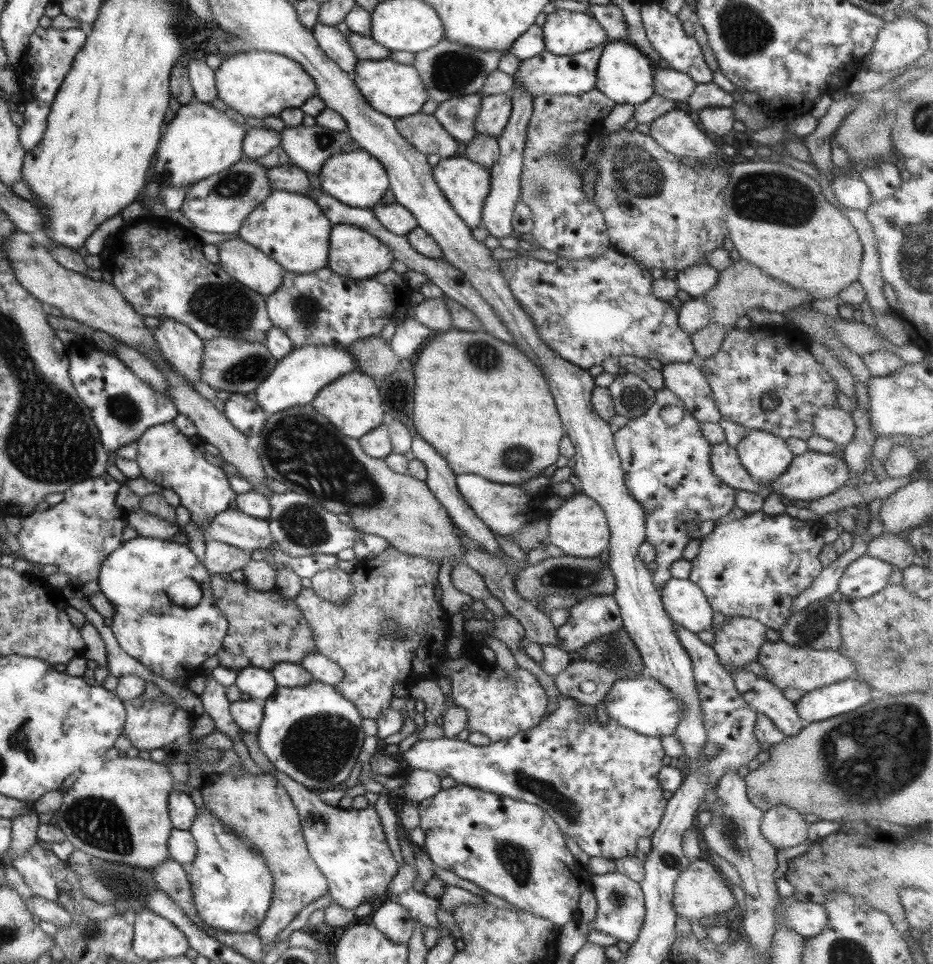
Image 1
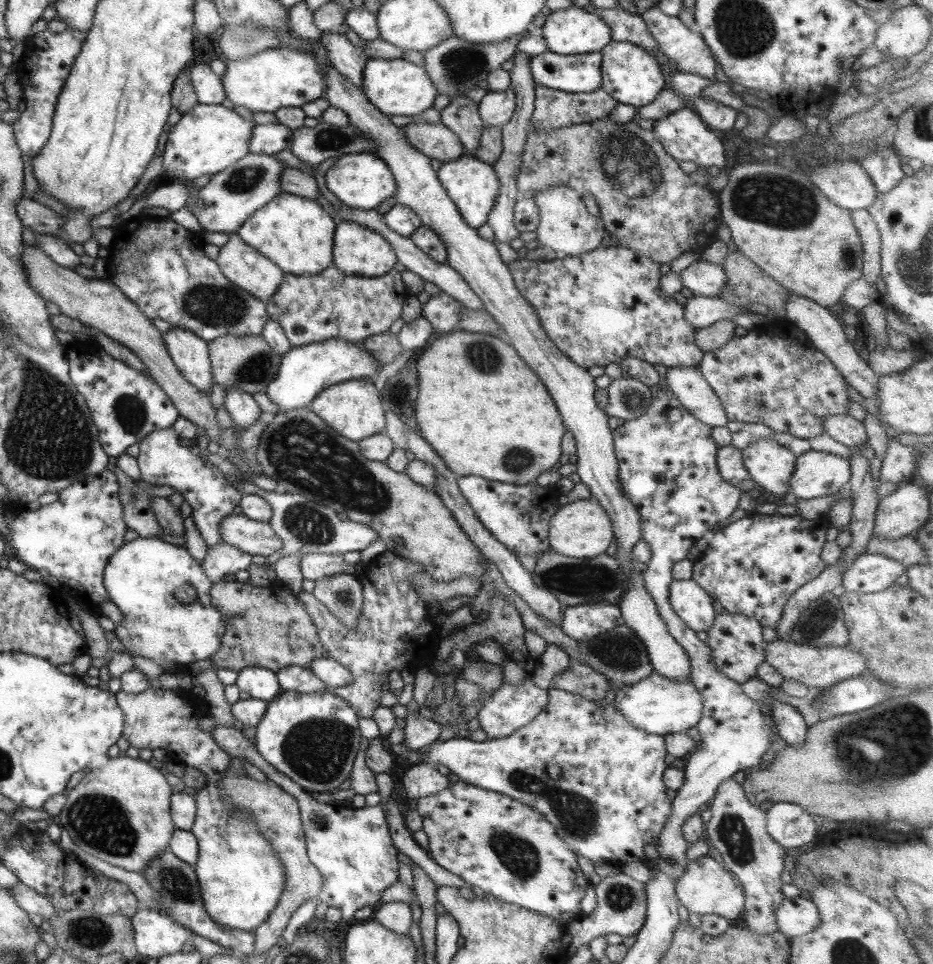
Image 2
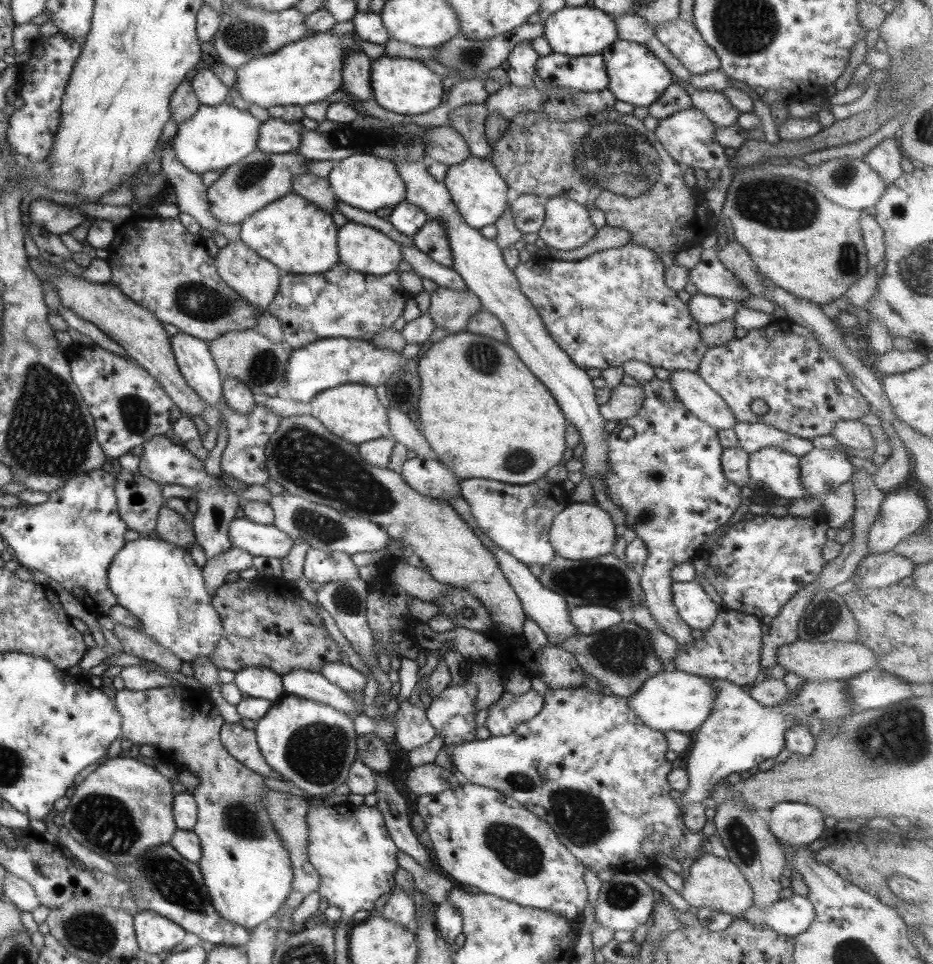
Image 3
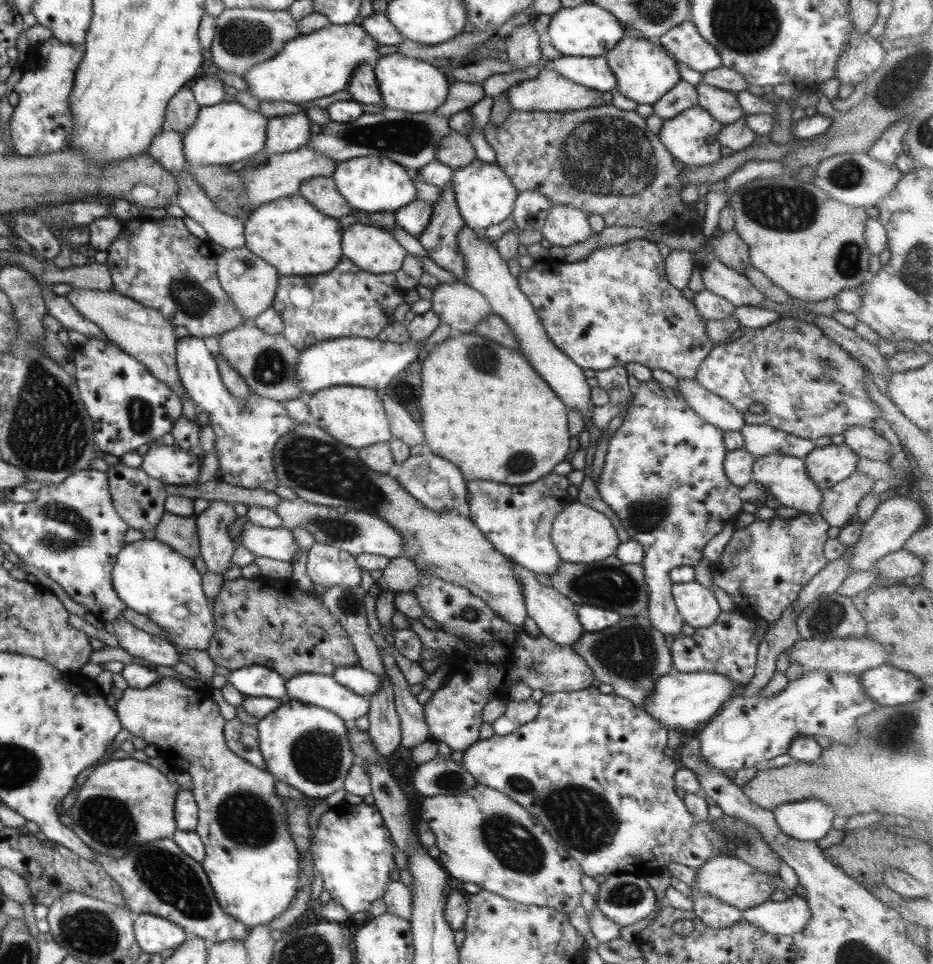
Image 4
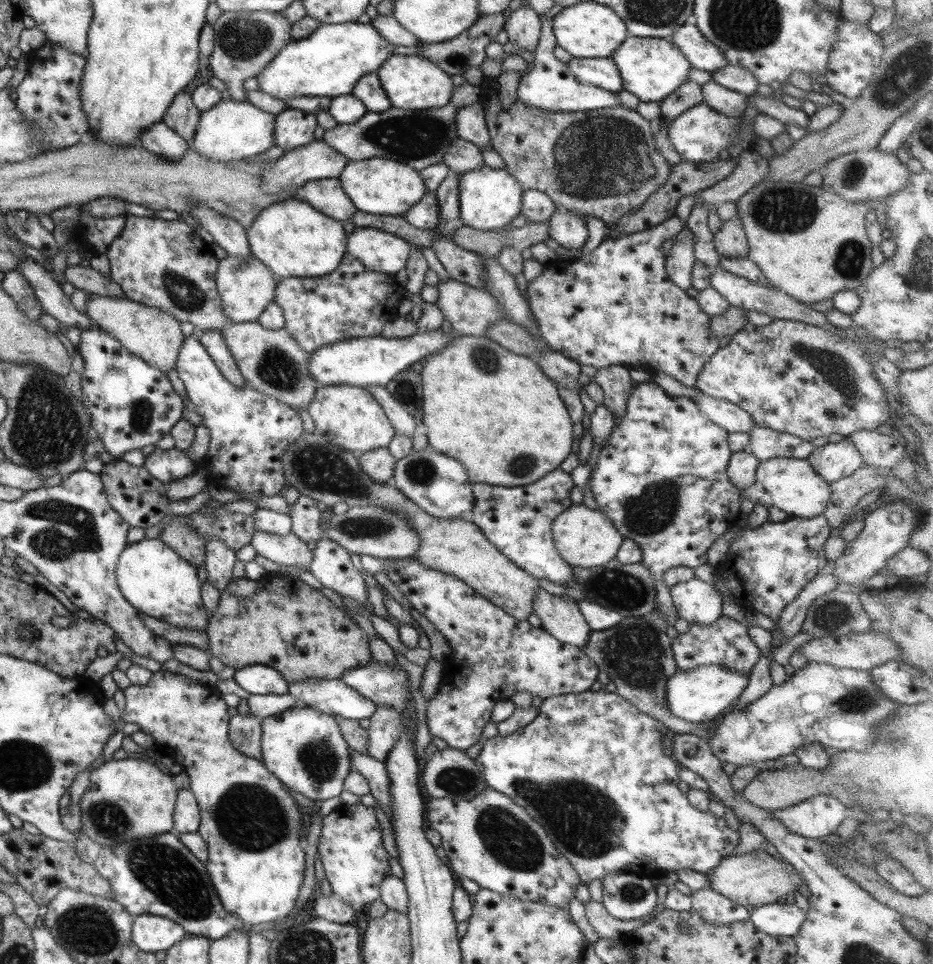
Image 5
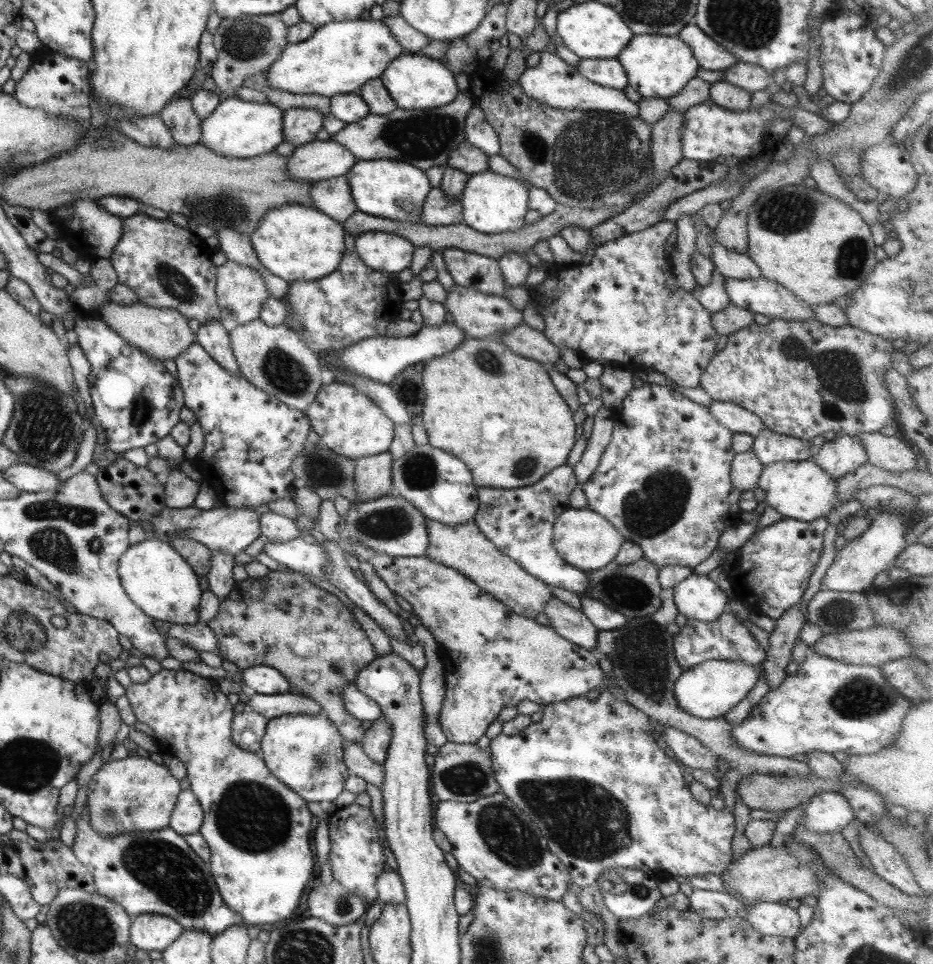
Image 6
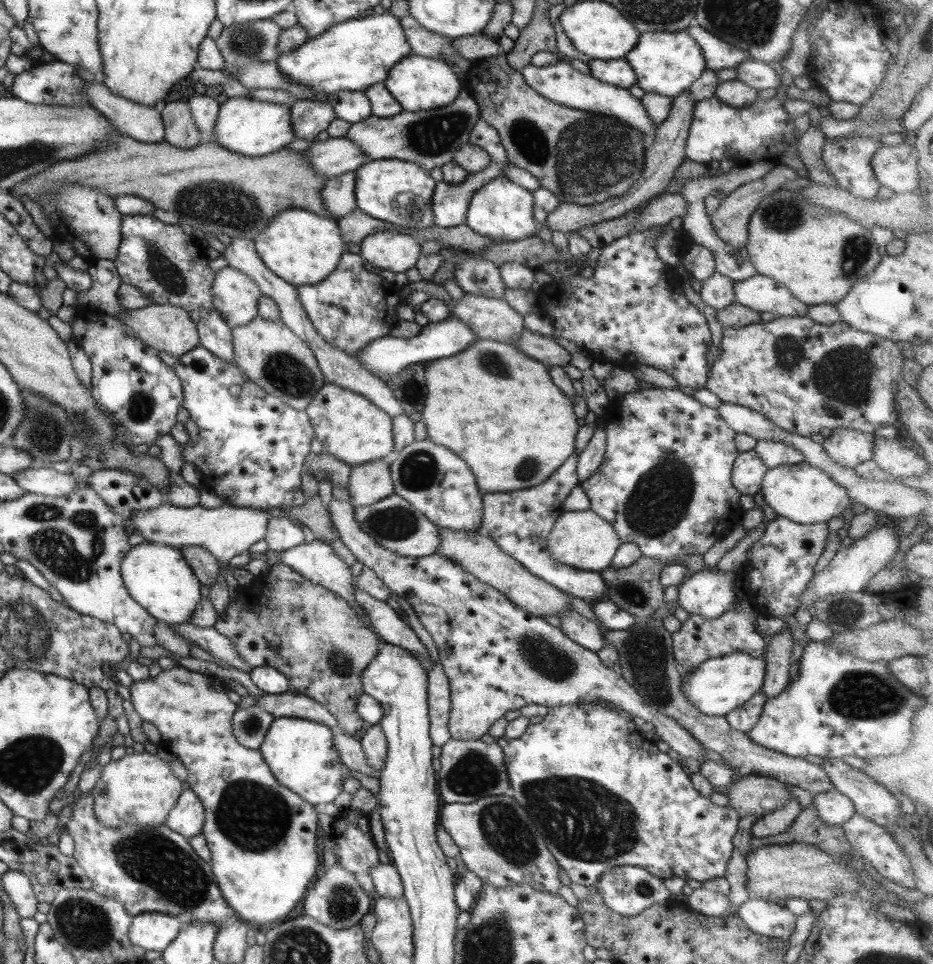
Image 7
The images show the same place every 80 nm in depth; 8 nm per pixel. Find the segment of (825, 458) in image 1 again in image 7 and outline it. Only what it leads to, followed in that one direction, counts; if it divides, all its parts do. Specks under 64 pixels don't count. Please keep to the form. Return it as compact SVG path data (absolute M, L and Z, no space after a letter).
M835 428L820 445L829 460L852 469L871 458L872 434L851 428Z

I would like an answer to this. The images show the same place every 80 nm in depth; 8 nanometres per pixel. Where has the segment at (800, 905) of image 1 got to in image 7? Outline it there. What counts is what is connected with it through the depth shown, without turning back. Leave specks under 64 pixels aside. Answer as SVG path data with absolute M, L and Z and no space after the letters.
M750 897L736 908L735 914L754 933L774 939L791 936L796 916L773 901Z

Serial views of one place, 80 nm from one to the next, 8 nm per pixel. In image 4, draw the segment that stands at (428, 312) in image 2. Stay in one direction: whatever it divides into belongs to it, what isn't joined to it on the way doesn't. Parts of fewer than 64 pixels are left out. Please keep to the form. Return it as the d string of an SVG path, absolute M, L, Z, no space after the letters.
M463 281L441 283L432 291L431 310L453 334L472 333L477 322L489 316L489 303Z

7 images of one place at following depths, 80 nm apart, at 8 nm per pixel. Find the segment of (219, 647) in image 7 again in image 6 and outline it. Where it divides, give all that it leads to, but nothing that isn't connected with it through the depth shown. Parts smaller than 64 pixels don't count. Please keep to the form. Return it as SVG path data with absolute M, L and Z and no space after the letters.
M152 619L152 625L165 638L180 640L198 652L216 652L216 640L211 629L205 624L171 624L162 620Z

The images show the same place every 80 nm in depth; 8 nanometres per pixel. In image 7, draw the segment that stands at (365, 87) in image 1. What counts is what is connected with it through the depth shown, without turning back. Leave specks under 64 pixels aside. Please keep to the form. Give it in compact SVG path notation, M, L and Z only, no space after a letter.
M416 55L405 56L397 64L391 65L386 78L382 81L402 110L413 112L439 108L449 104L455 100L457 93L462 88L454 68L449 68L443 61Z

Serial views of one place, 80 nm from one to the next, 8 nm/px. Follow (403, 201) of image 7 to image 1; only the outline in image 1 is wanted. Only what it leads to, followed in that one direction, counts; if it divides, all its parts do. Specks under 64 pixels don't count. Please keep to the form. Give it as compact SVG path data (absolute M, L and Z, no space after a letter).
M364 150L335 153L323 161L315 184L323 193L335 197L341 204L353 208L370 209L388 189L388 178L378 160Z

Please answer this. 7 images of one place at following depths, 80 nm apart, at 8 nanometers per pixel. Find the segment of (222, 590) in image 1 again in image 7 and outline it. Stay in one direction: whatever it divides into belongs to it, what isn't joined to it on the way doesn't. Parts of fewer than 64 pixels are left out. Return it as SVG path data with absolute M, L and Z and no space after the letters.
M275 563L270 565L267 574L257 575L252 578L249 584L235 589L228 605L224 608L224 611L216 617L212 627L231 641L234 651L247 666L269 667L277 670L277 672L283 674L283 676L287 678L288 683L298 691L297 694L309 697L311 700L324 706L327 709L327 712L336 720L338 731L342 732L343 735L353 737L355 732L359 732L359 730L363 728L363 720L356 713L354 706L356 698L363 693L362 682L360 681L361 673L363 672L365 665L369 664L377 654L379 642L377 637L375 637L375 633L363 625L357 613L355 613L355 611L351 609L351 606L349 606L349 603L340 596L337 596L334 592L331 592L318 584L312 583L307 577L301 576L298 572L295 572L292 568L285 566L283 563Z

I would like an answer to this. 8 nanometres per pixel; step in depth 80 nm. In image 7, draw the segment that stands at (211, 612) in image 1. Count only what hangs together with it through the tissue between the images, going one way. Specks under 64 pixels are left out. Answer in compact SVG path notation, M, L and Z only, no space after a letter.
M144 541L130 547L129 552L121 559L120 575L128 595L155 621L167 625L189 622L201 597L200 582L179 549L160 543Z

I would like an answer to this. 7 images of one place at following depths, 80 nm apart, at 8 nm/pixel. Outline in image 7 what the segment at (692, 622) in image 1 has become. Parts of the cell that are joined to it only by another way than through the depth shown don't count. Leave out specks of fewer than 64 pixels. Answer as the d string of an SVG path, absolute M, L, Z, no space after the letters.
M690 572L678 586L676 604L689 615L717 618L737 601L734 596L734 572Z

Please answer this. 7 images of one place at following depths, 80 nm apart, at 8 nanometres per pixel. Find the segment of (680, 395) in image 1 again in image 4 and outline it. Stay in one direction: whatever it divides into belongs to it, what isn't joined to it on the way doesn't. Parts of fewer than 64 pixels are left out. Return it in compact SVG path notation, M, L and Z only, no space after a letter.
M694 378L677 379L678 392L699 418L721 431L738 431L743 417L729 402L707 392Z

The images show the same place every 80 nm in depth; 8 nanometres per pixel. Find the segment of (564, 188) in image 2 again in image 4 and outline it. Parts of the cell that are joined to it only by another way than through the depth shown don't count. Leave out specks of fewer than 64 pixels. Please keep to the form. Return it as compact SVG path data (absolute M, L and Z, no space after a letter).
M552 204L539 232L551 246L577 244L592 235L587 216L572 204Z

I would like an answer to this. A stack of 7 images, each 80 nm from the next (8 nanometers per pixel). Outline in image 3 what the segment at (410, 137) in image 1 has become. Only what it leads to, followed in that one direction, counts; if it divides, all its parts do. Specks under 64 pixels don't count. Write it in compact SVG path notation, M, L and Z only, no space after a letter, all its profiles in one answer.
M448 124L426 130L424 154L428 161L433 160L447 166L459 164L459 161L470 155L461 135Z

